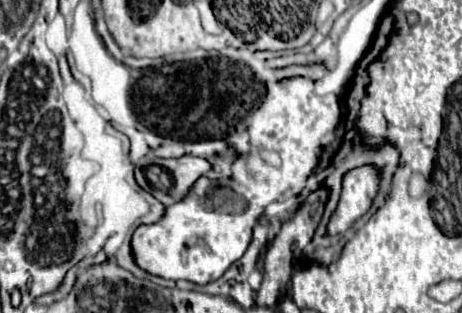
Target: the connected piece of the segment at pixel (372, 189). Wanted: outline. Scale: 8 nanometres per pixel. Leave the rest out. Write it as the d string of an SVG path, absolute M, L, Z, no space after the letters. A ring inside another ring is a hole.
M359 167L345 175L341 201L327 227L329 235L347 231L369 207L377 193L379 173L373 167Z

